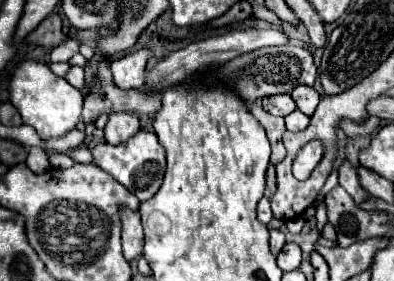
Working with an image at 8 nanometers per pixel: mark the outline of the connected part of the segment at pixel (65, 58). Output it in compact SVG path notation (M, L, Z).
M69 38L67 42L63 42L51 50L51 62L69 62L71 56L75 56L77 52L79 52L79 42Z

